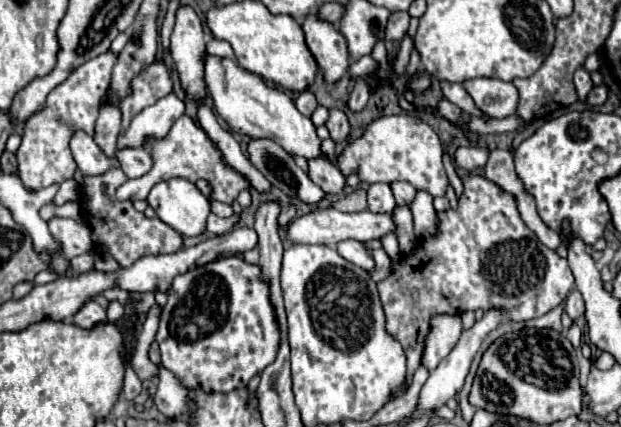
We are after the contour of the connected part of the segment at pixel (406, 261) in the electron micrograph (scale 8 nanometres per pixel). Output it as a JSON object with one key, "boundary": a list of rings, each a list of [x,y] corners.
{"boundary":[[[466,174],[462,176],[464,192],[458,198],[458,208],[436,212],[438,216],[438,232],[426,240],[420,240],[416,248],[400,256],[398,262],[390,260],[390,274],[376,282],[380,302],[386,316],[386,332],[398,340],[406,354],[406,382],[392,392],[392,400],[406,394],[414,372],[420,366],[426,336],[430,330],[430,320],[436,314],[462,314],[462,312],[476,312],[476,310],[492,310],[500,308],[504,310],[504,318],[512,322],[524,322],[530,318],[538,318],[558,304],[562,304],[568,296],[568,292],[574,286],[574,276],[564,258],[560,258],[556,252],[546,248],[536,234],[522,222],[520,212],[516,208],[516,196],[510,192],[504,192],[498,184],[490,182],[484,176],[478,174]]]}

